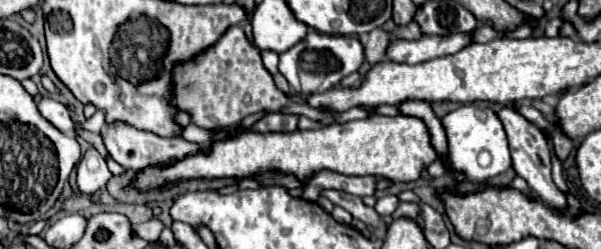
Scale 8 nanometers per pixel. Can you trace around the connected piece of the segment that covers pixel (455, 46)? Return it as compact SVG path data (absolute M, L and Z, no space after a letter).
M473 32L471 34L449 34L447 38L431 38L431 36L421 36L417 42L409 40L397 40L391 42L387 48L387 58L393 62L405 62L405 64L419 64L427 62L439 56L451 56L463 50L473 42Z

